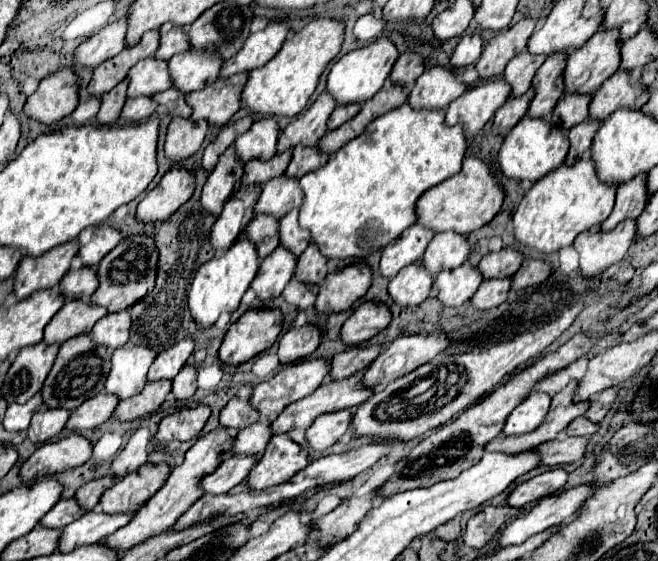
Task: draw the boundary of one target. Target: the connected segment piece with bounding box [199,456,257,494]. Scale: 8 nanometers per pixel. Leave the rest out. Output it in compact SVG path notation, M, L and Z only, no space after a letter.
M235 456L219 464L211 476L205 476L199 486L205 494L227 494L231 488L241 484L253 468L257 456Z

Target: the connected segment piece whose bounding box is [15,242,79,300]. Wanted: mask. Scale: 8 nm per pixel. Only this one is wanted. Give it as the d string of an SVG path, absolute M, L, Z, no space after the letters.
M67 242L39 258L23 258L15 272L15 296L17 300L29 298L39 290L55 288L71 266L79 246L77 242Z

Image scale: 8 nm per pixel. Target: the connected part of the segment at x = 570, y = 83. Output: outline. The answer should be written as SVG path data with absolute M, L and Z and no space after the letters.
M595 32L579 50L567 58L563 72L565 92L593 94L619 70L619 32Z

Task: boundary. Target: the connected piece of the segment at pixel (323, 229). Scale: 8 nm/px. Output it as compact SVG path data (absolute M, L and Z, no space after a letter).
M403 104L379 120L373 120L367 130L353 138L347 146L329 156L329 162L299 180L303 202L299 206L299 226L311 232L311 244L327 258L367 258L387 244L397 240L405 228L415 224L415 200L429 188L455 176L461 170L461 160L467 150L467 140L459 124L445 126L445 116L437 110L413 110Z

